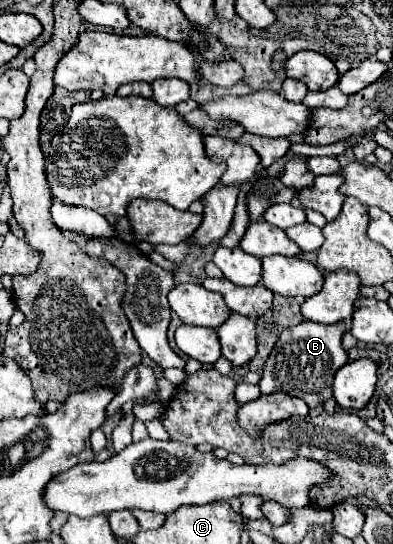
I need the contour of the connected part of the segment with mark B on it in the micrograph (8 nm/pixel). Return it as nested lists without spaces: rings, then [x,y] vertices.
[[[303,321],[291,329],[283,329],[269,359],[265,361],[263,377],[259,381],[261,393],[283,391],[303,399],[311,409],[325,403],[329,397],[333,397],[331,383],[335,371],[349,361],[345,349],[341,347],[343,333],[345,333],[343,321],[333,325]]]

